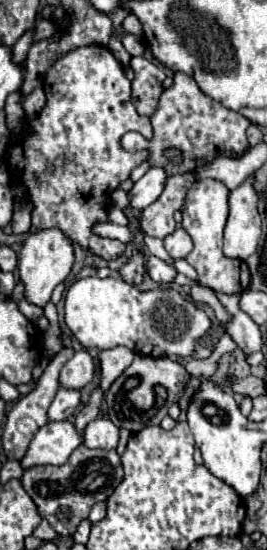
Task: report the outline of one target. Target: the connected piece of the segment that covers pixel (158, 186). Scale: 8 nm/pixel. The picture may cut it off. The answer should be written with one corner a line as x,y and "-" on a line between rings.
149,168
149,172
133,184
133,188
127,192
129,206
135,210
145,210
149,204
153,204
159,194
163,192
167,174
163,168

